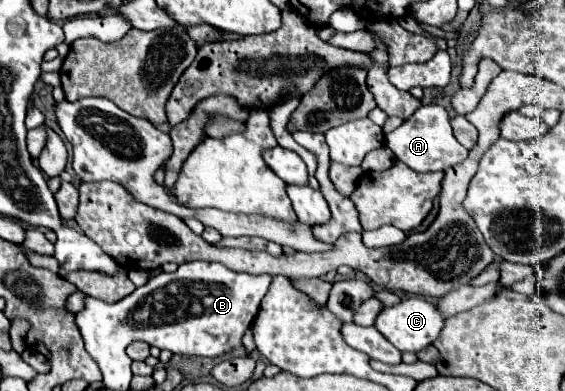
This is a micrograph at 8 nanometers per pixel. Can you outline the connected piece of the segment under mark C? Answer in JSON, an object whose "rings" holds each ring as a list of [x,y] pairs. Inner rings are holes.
{"rings":[[[407,297],[401,299],[397,305],[383,307],[375,319],[375,329],[379,329],[379,333],[385,335],[399,351],[419,353],[421,349],[431,345],[433,339],[437,339],[443,329],[443,317],[441,313],[437,313],[437,307],[423,297]]]}

